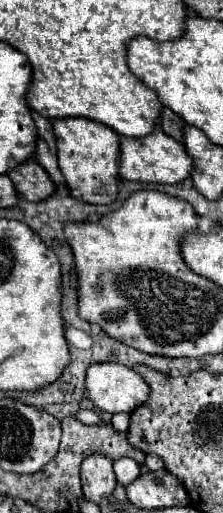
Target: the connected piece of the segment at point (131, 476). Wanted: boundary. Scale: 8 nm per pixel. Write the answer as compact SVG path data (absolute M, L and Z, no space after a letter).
M117 459L113 463L113 469L115 469L115 475L117 475L117 481L121 485L129 485L131 481L135 481L139 477L139 463L133 461L133 459Z

